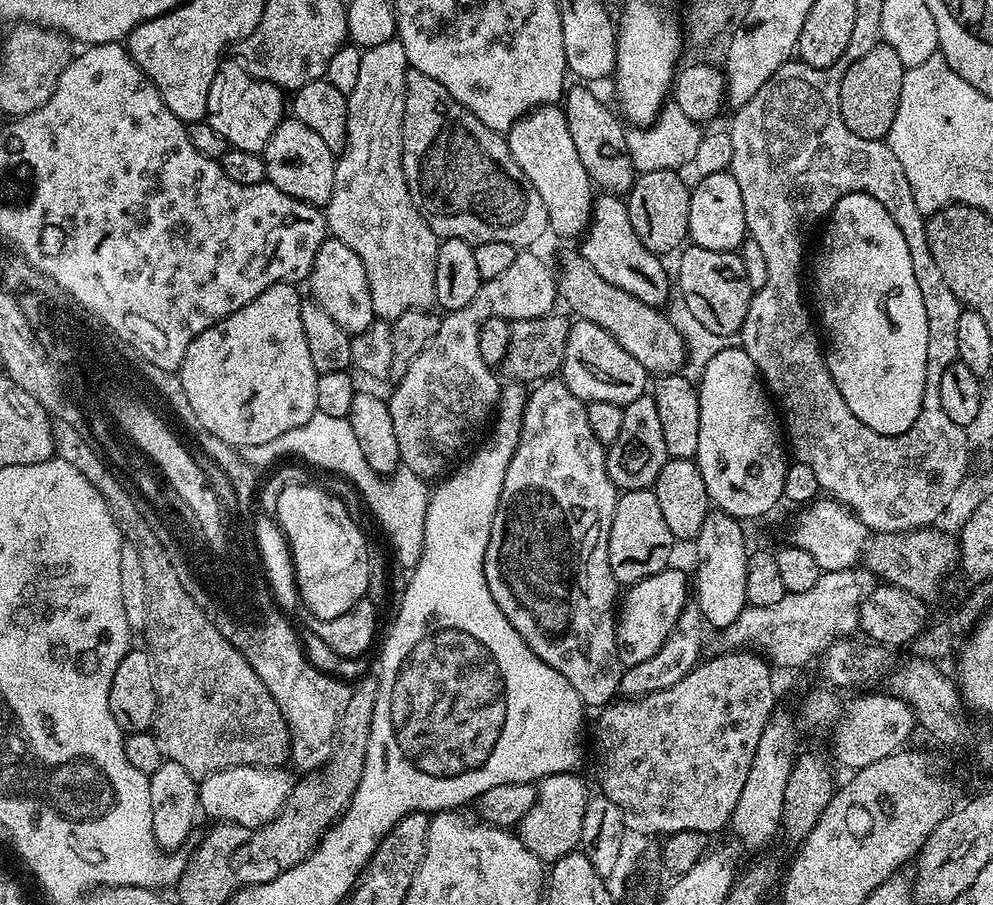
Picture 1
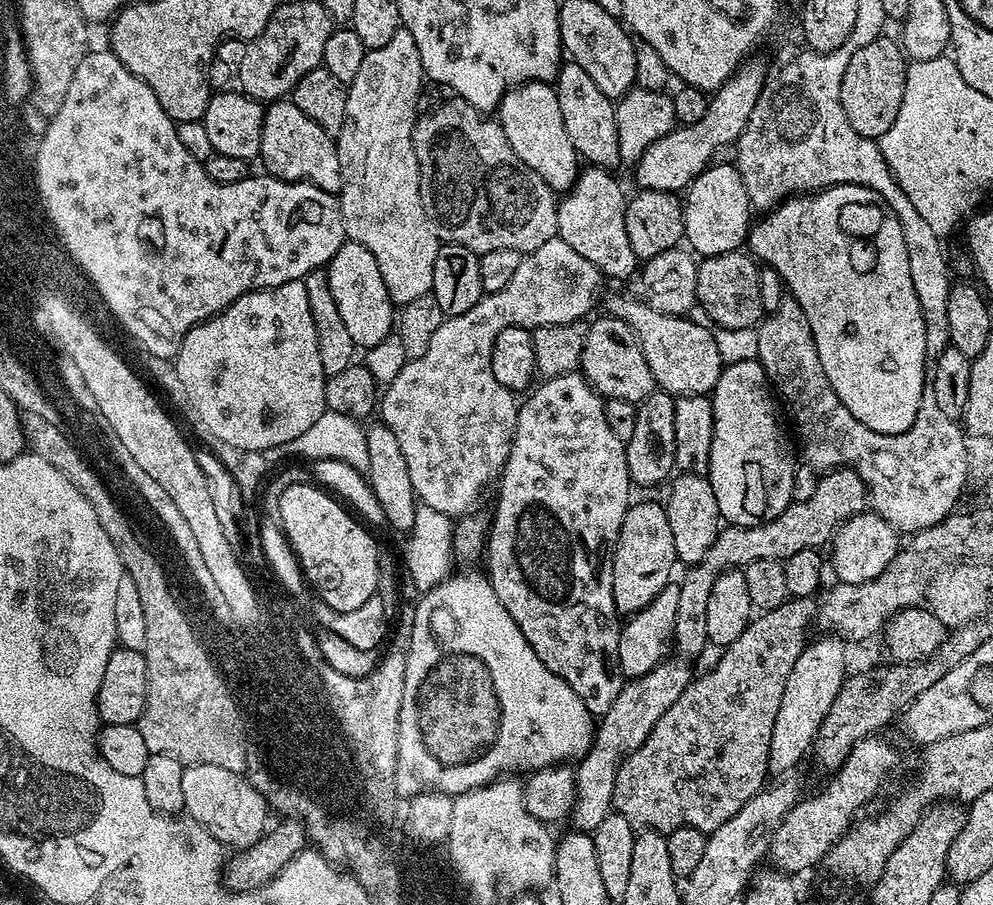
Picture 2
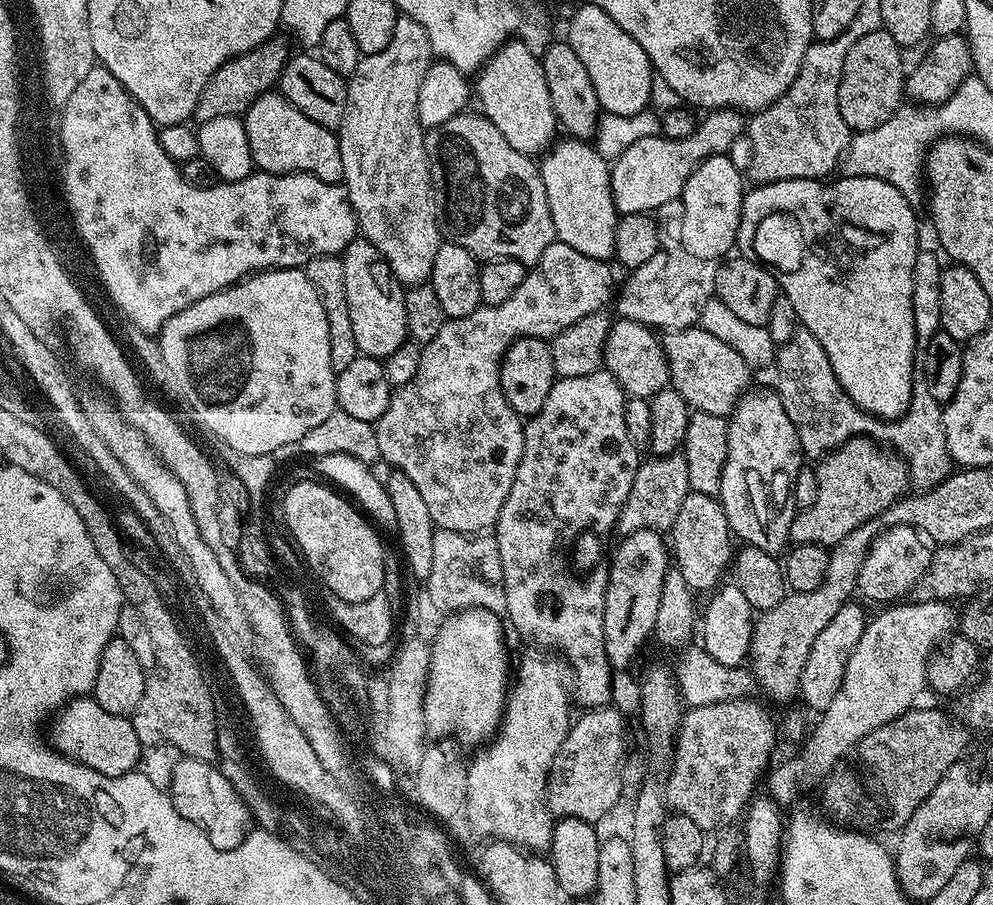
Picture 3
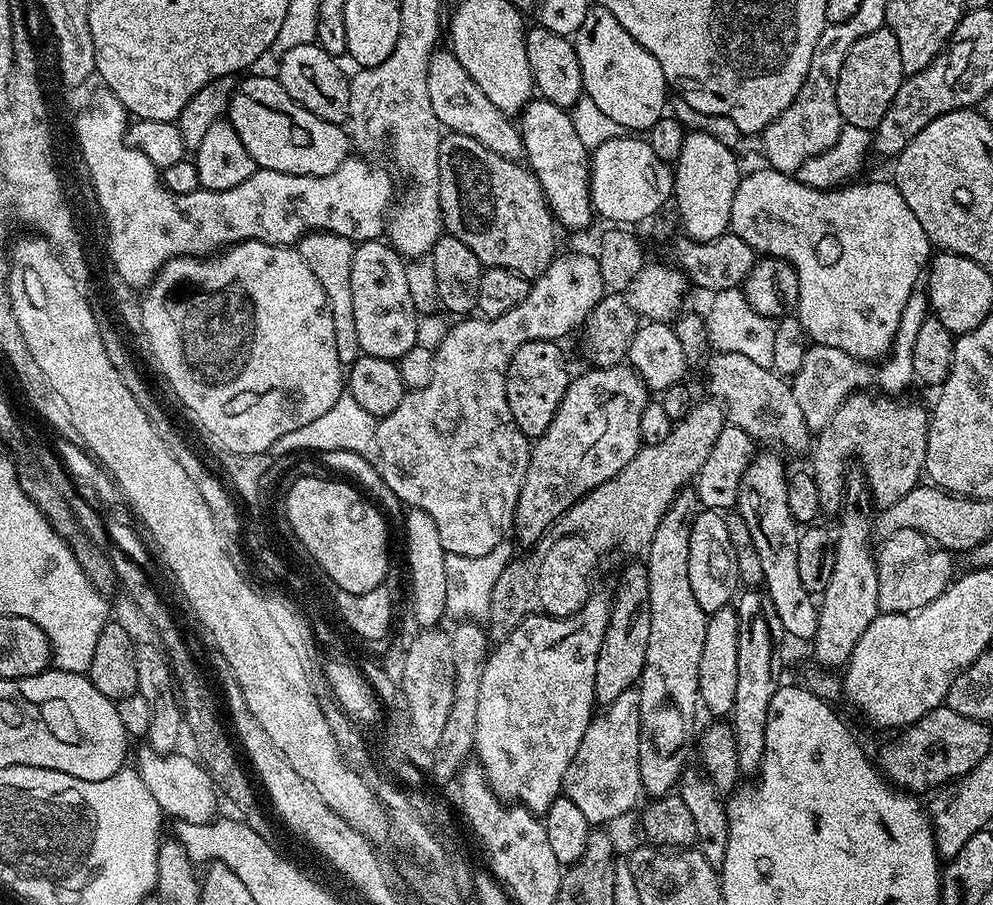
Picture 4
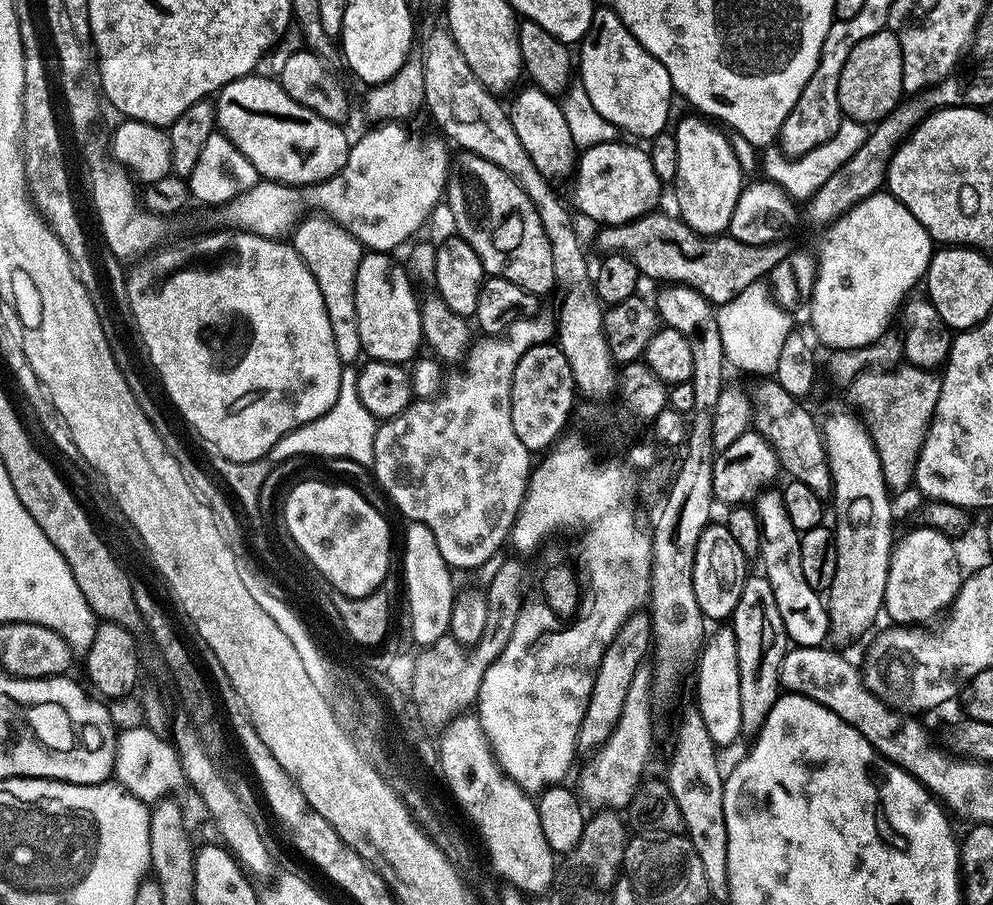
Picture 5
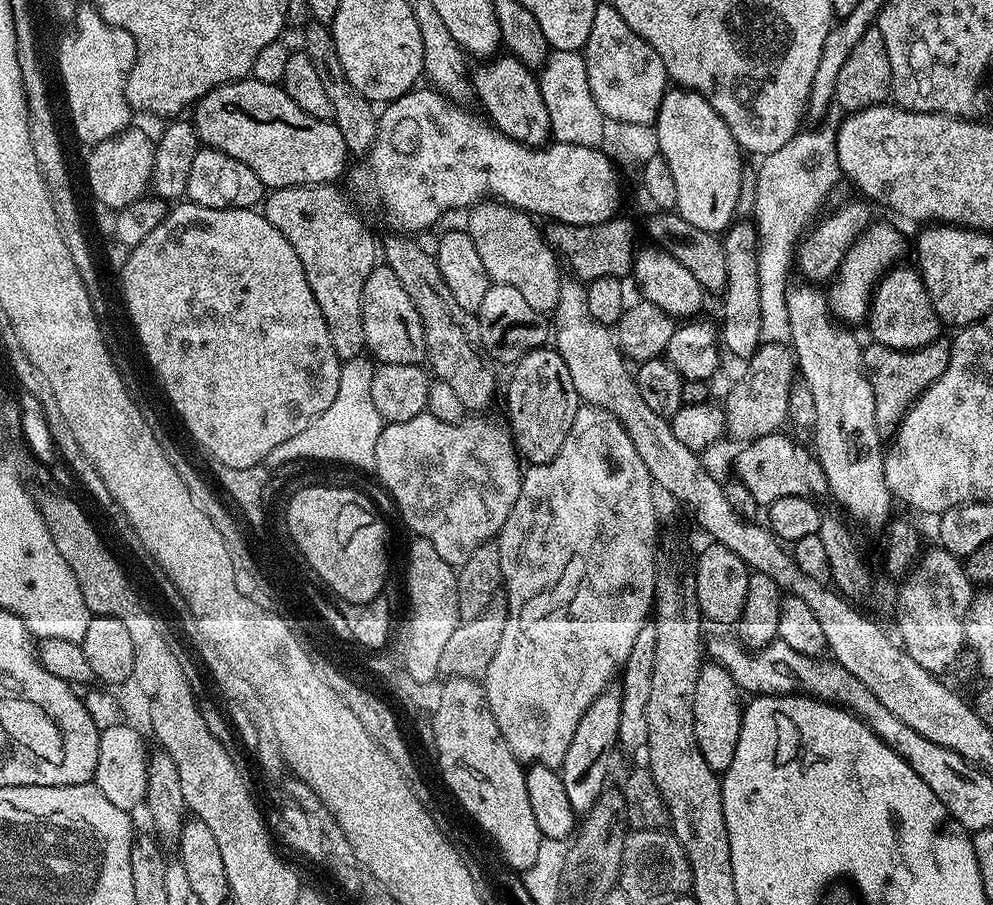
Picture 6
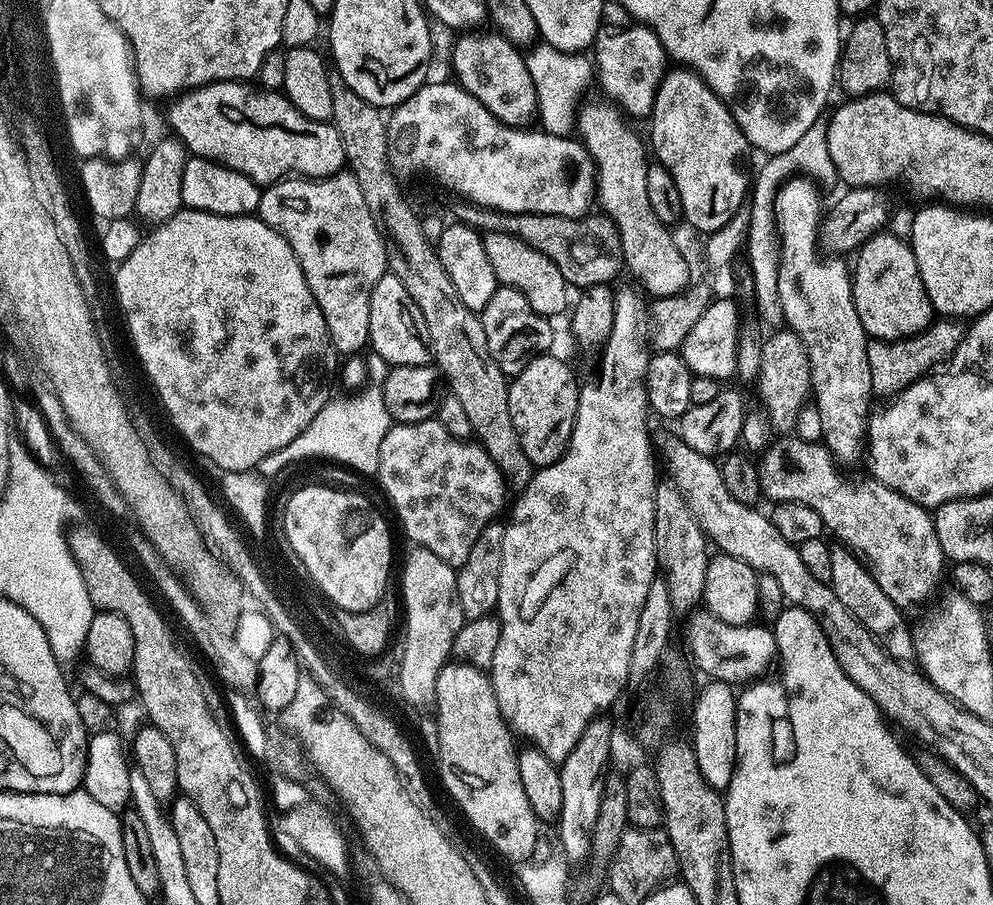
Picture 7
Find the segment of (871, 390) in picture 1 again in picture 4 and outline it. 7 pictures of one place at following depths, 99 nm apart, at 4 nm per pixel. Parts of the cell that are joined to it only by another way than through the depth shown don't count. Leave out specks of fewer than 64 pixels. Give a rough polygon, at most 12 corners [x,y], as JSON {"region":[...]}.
{"region":[[761,166],[730,232],[798,274],[807,339],[892,351],[930,260],[895,183]]}

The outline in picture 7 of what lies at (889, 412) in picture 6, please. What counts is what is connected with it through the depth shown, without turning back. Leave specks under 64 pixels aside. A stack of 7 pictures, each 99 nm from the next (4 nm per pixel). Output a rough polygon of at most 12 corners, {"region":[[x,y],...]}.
{"region":[[956,318],[905,340],[869,339],[870,382],[891,398],[964,341]]}

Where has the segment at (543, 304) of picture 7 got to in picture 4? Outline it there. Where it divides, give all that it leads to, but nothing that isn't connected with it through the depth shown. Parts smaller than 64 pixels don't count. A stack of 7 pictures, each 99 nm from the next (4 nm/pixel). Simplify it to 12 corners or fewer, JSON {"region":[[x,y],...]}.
{"region":[[440,137],[440,219],[484,268],[530,282],[557,255],[540,184]]}

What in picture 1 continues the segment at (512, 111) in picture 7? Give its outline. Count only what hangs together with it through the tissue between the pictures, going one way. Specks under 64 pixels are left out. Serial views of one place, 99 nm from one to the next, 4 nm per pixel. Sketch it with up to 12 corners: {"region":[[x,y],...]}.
{"region":[[619,196],[595,197],[581,256],[618,290],[663,309],[674,292]]}

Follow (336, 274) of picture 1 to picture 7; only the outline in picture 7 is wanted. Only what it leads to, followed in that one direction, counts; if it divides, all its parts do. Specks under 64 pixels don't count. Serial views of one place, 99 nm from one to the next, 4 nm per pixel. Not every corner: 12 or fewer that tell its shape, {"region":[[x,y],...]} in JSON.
{"region":[[391,274],[370,294],[371,351],[433,363],[422,310]]}

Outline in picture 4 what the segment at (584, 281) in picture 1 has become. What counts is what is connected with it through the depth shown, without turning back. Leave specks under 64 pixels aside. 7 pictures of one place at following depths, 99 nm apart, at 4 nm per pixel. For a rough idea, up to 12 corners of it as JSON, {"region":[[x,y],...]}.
{"region":[[742,354],[706,362],[731,427],[811,447],[791,383]]}

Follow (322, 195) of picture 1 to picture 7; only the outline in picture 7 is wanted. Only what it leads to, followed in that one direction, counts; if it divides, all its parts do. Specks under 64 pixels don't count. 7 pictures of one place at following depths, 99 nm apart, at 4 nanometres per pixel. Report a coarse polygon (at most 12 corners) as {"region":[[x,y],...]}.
{"region":[[248,82],[168,108],[191,155],[255,184],[345,167],[335,126]]}

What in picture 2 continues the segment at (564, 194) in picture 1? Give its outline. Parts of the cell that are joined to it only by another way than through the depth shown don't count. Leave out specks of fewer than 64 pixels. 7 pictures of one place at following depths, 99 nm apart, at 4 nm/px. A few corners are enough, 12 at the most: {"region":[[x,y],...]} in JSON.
{"region":[[542,80],[510,88],[498,119],[506,142],[553,192],[578,157]]}

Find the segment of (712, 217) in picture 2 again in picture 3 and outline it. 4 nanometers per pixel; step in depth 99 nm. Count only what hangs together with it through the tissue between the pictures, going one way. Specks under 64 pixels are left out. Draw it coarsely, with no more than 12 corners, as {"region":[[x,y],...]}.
{"region":[[728,154],[684,187],[680,243],[719,261],[736,248],[746,183]]}

